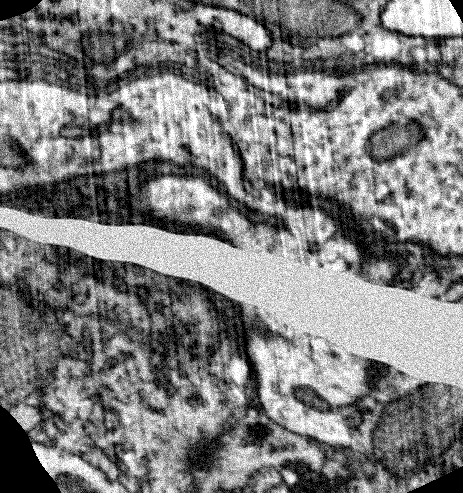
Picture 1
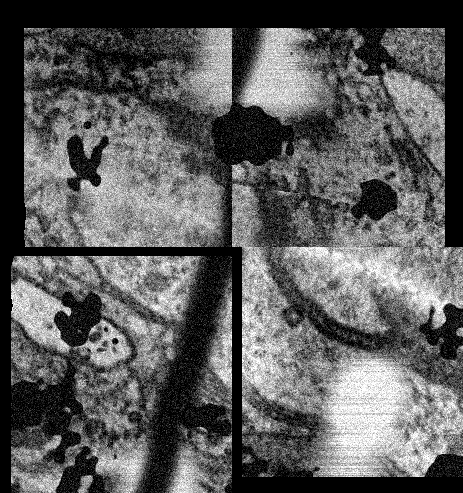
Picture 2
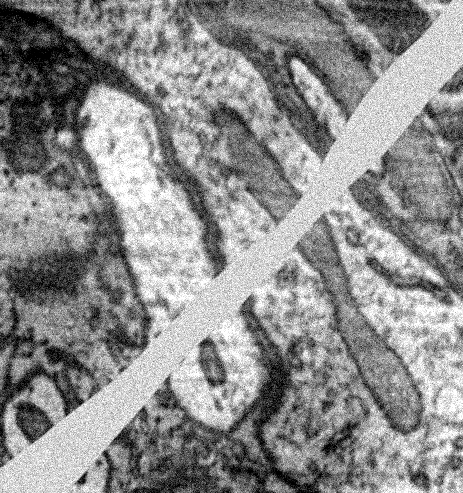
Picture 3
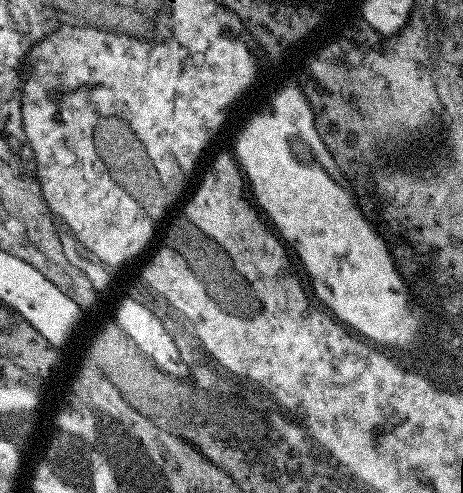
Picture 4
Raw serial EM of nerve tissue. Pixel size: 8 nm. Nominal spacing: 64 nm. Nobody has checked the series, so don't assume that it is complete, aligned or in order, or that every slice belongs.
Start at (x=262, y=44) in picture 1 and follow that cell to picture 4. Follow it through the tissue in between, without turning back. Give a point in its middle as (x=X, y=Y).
(x=136, y=319)

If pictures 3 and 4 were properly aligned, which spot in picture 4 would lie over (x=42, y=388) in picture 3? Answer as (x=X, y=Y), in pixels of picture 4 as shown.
(x=375, y=5)

